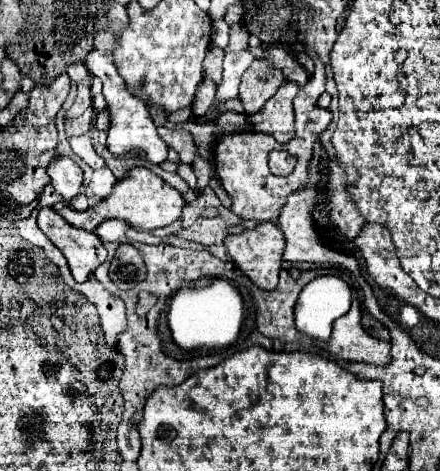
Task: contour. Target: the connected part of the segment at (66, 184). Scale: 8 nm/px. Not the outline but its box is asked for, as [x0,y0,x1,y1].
[48,157,82,201]

